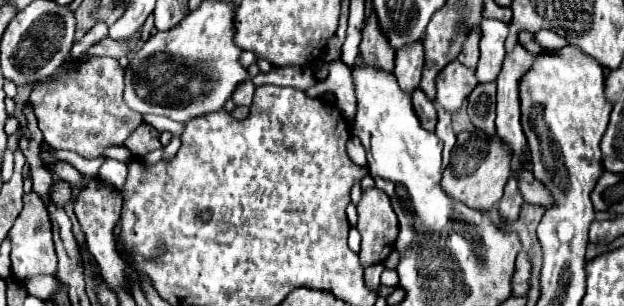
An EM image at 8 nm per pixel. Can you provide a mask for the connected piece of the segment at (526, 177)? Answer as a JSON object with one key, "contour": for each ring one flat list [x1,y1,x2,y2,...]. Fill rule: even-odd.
{"contour":[[518,168,516,176,518,176,518,190,526,202,540,204,544,208,548,208,552,204,550,192,534,178,534,174,528,168]]}

